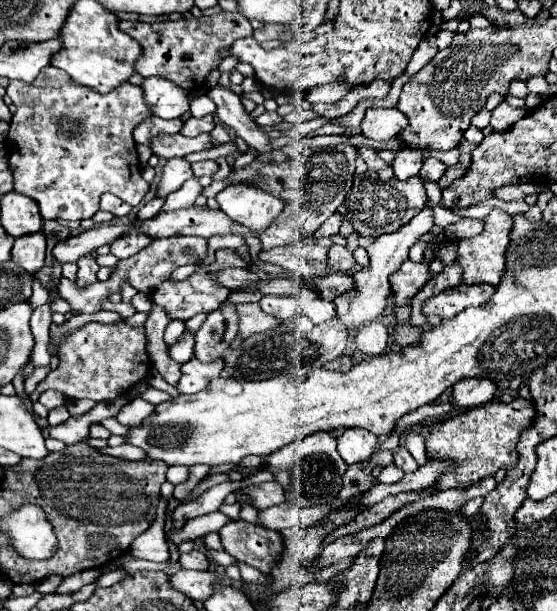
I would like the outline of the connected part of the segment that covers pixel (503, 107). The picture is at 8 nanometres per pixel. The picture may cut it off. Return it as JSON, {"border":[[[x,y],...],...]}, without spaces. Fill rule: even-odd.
{"border":[[[502,100],[494,110],[492,110],[492,128],[494,132],[506,132],[508,128],[512,128],[520,118],[526,116],[526,108],[514,108],[510,106],[506,100]]]}

